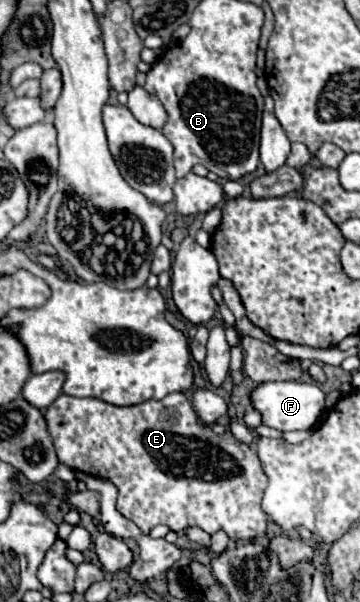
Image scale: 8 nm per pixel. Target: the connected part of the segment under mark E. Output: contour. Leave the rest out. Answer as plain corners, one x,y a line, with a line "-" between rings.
175,392
175,394
167,394
163,400
147,400
143,404
137,404
137,406
113,406
113,404
107,404
103,400
97,400
97,398
75,398
75,396
67,396
67,394
61,394
47,410
45,410
45,422
47,422
47,428
49,428
49,434
53,436
53,444
55,444
55,452
57,452
57,458
59,462
67,464
69,468
73,470
79,470
79,472
85,472
85,474
91,474
91,476
99,476
99,478
105,478
109,482
113,482
119,490
119,498
117,498
117,504
115,508
131,522
135,522
139,526
139,530
143,534
149,534
151,528
155,528
157,524
167,524
171,530
179,532
179,530
185,530
189,526
199,526
201,530
209,532
209,534
217,534
217,532
225,532
231,540
241,540
241,542
247,542
247,540
255,540
255,538
261,538
265,536
267,532
267,520
269,516
265,516
263,508
261,508
261,500
263,500
263,490
267,486
267,476
265,472
261,470
261,464
259,464
259,458
257,454
241,444
239,440
233,438
233,434
227,430
225,434
215,434
211,430
211,426
203,424
191,402
185,398
185,394
181,392

